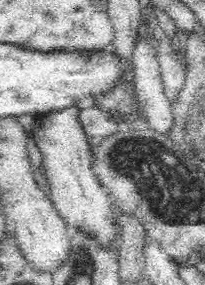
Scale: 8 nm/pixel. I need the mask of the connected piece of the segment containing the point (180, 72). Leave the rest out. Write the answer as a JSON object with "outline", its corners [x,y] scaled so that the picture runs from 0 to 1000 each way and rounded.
{"outline":[[[810,151],[766,158],[751,196],[780,239],[780,270],[795,277],[795,323],[824,351],[849,347],[898,284],[898,235],[849,204],[849,186],[829,186]]]}

